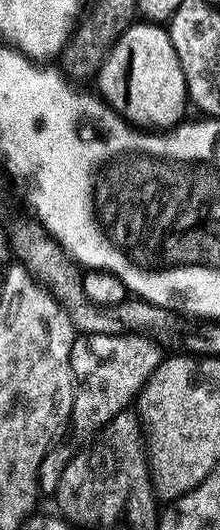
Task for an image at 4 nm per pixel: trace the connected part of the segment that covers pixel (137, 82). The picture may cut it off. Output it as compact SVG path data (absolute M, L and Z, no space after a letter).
M135 21L106 52L102 66L96 72L97 90L127 123L133 123L142 129L169 129L181 122L182 115L188 108L186 94L186 78L184 69L180 69L180 57L176 57L176 49L170 40L170 32L165 26L149 21Z

